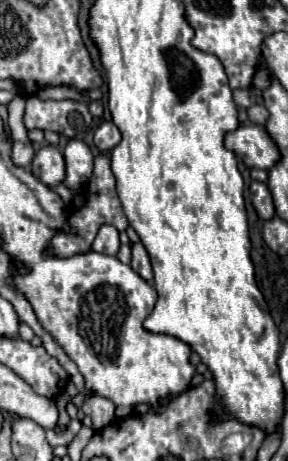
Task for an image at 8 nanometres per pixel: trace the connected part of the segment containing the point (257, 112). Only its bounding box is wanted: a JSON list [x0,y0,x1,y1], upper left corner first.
[246,105,268,125]

